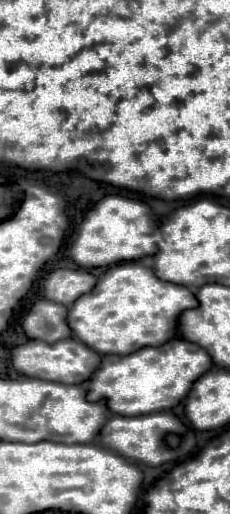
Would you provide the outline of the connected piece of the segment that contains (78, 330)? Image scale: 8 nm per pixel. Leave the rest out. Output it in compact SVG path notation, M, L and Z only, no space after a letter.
M123 262L113 268L109 268L95 284L95 288L89 294L83 294L77 298L69 312L67 312L67 324L71 328L71 334L89 346L91 350L99 354L133 354L135 350L143 346L161 346L167 340L171 340L177 334L177 316L187 310L195 308L197 300L193 292L185 286L177 286L171 282L159 280L151 268L141 266L137 262Z

